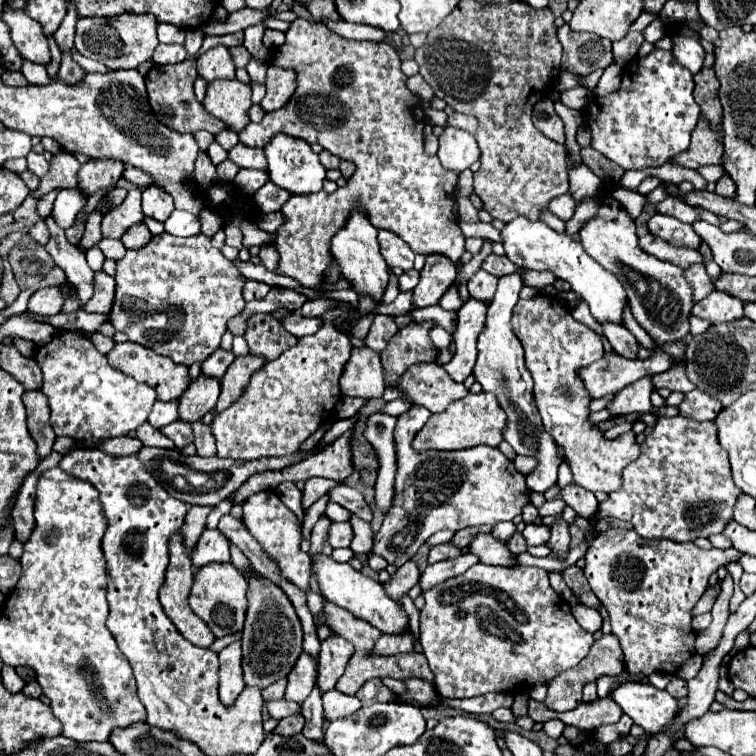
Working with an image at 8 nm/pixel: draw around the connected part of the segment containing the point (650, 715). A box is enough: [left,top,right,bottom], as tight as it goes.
[611,682,679,734]

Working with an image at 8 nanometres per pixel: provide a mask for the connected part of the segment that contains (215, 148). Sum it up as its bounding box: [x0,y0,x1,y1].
[207,141,228,166]

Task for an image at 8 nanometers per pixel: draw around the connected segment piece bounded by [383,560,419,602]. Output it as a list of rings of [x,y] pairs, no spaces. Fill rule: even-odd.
[[[409,560],[401,568],[397,568],[397,574],[389,582],[385,582],[383,586],[385,586],[387,594],[393,594],[393,598],[399,602],[399,598],[411,590],[411,586],[417,582],[417,578],[419,578],[417,562]]]

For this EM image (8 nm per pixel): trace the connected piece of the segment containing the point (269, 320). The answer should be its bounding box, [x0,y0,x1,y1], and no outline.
[245,314,297,360]

